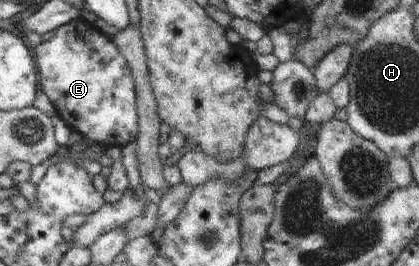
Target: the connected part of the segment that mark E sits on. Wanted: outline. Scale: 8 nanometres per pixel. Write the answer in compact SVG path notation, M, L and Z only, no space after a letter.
M79 18L45 33L39 45L31 48L31 51L38 70L38 84L44 86L44 93L56 108L57 118L64 120L70 129L82 134L84 140L103 147L122 148L136 139L139 121L134 80L128 62L114 45L111 36Z

